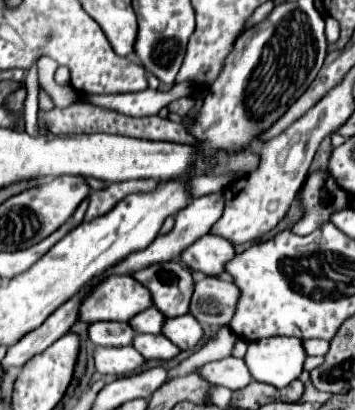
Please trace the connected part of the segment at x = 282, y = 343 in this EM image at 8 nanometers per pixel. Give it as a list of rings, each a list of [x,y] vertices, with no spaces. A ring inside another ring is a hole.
[[[269,337],[249,343],[245,365],[255,381],[269,383],[277,389],[287,387],[303,371],[305,349],[295,337]]]

